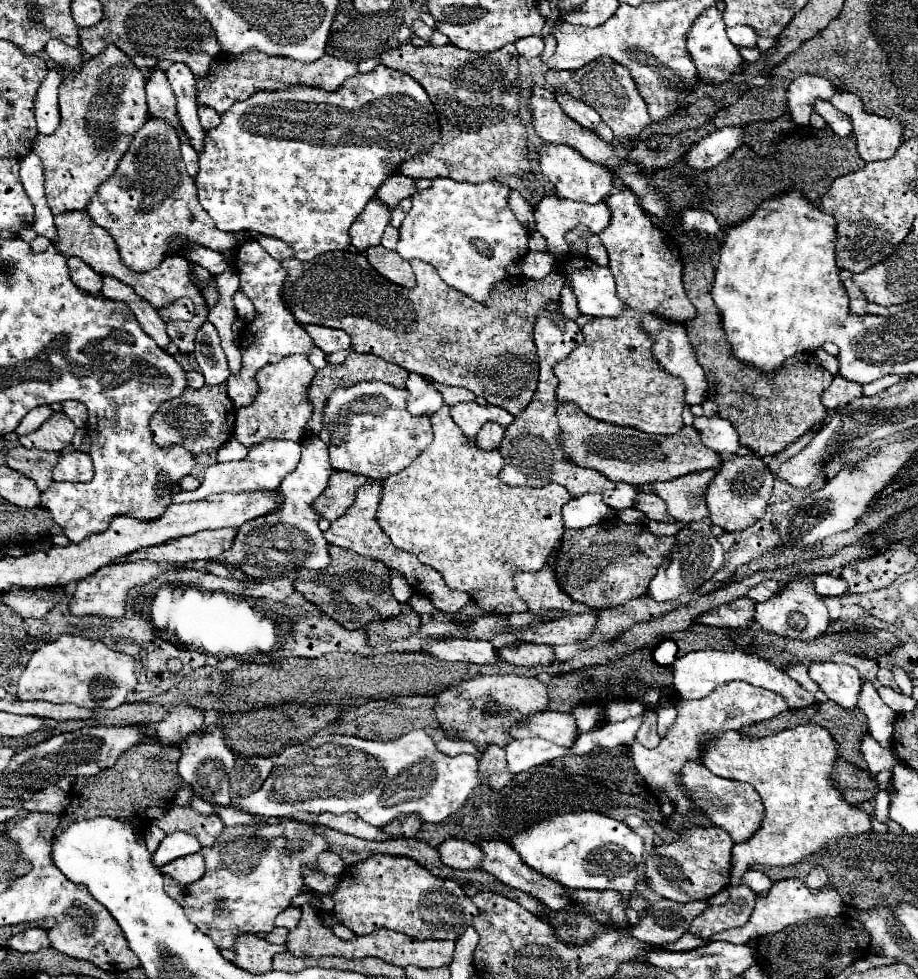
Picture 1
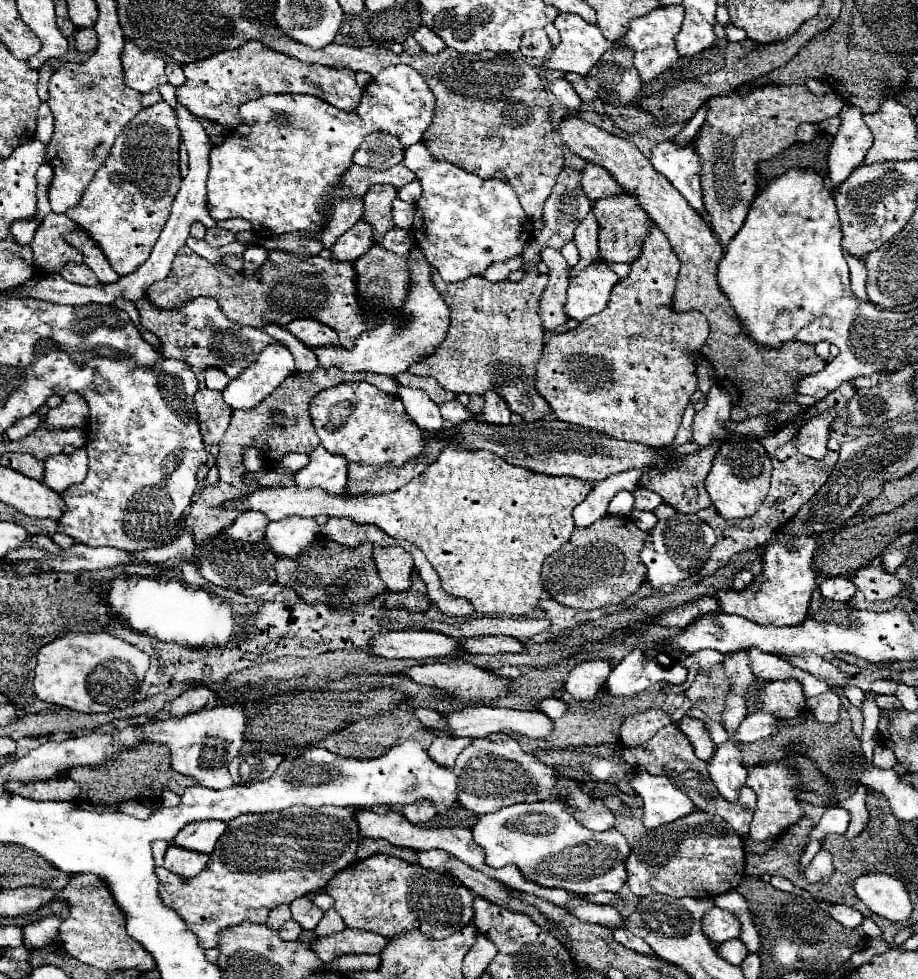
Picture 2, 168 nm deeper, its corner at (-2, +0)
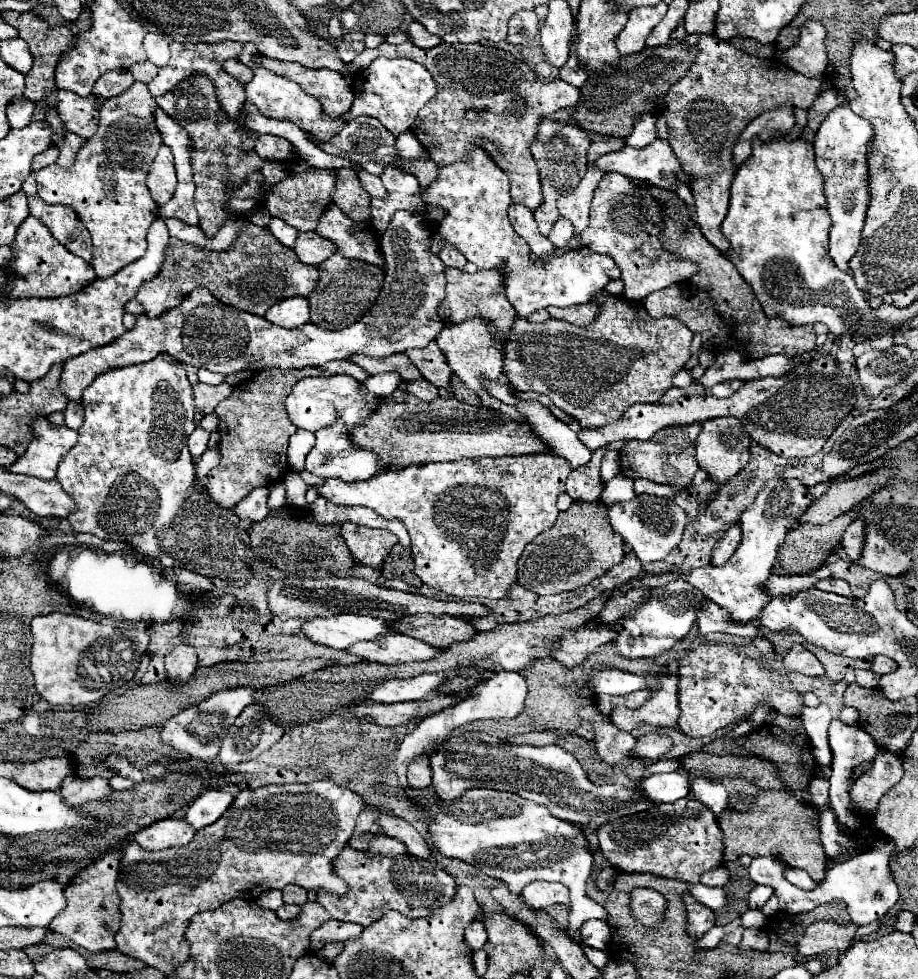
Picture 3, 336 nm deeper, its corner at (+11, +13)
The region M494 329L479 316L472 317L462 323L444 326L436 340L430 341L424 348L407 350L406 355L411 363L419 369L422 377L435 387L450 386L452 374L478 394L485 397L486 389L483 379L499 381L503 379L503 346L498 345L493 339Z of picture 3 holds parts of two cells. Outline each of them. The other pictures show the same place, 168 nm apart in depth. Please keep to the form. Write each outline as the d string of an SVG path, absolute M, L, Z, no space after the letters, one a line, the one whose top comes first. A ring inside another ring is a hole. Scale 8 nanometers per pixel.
M475 316L462 323L445 325L436 337L438 348L445 354L452 374L457 375L468 389L478 394L478 397L485 397L486 389L483 379L499 381L504 376L503 346L494 342L493 333L494 329L487 320Z
M436 340L430 341L424 348L407 350L406 355L429 383L438 388L450 386L452 369Z

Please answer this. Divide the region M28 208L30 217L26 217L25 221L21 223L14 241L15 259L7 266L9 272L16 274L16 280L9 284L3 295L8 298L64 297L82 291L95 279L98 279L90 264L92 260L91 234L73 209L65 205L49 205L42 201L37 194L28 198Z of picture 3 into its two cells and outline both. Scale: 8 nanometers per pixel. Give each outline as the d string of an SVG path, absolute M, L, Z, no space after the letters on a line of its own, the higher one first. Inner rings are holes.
M37 194L28 198L28 208L29 216L45 224L63 247L86 262L92 260L91 234L73 209L65 205L49 205Z
M26 217L21 223L14 241L14 255L14 261L7 268L16 274L16 280L3 293L8 298L64 297L82 291L98 279L90 262L76 257L63 247L36 217Z

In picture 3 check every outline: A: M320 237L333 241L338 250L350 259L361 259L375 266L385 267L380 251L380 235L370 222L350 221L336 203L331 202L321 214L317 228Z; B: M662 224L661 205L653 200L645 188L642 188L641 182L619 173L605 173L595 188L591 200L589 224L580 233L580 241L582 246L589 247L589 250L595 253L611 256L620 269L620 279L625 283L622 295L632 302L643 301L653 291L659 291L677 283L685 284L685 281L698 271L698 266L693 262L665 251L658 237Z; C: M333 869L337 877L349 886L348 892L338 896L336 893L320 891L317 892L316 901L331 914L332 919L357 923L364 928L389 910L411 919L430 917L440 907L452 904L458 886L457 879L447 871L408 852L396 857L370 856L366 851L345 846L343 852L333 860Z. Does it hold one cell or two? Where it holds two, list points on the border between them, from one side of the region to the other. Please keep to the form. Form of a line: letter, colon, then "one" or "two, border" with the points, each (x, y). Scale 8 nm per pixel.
A: one
B: one
C: one

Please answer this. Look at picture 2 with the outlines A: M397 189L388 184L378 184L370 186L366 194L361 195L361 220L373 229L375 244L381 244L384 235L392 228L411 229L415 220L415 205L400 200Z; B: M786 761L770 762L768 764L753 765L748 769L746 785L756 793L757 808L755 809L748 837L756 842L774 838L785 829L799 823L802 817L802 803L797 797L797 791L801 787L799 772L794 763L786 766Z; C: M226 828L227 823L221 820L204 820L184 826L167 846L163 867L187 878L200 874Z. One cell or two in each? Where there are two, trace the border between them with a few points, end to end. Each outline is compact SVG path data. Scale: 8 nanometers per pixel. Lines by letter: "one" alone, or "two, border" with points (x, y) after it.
A: two, border (397, 197), (391, 202), (391, 216), (395, 226)
B: one
C: two, border (171, 843), (173, 842), (186, 849), (194, 849), (209, 855)

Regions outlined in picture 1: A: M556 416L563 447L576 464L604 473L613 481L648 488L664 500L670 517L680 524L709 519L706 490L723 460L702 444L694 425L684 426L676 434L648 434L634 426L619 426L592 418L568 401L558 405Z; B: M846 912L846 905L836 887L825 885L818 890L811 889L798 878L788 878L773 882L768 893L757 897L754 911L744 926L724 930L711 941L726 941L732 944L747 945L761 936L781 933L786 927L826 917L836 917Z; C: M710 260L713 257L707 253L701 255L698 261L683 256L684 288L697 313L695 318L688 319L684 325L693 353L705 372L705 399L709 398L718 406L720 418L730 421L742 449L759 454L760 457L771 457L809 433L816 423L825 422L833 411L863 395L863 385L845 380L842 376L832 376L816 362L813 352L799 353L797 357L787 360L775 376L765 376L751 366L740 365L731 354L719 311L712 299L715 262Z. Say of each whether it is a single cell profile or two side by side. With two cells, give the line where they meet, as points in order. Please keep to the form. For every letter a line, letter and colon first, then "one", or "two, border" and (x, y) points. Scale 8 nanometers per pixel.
A: two, border (716, 471), (713, 469), (703, 469), (666, 481), (654, 481), (648, 487)
B: one
C: two, border (834, 377), (820, 397), (820, 400), (832, 411)

